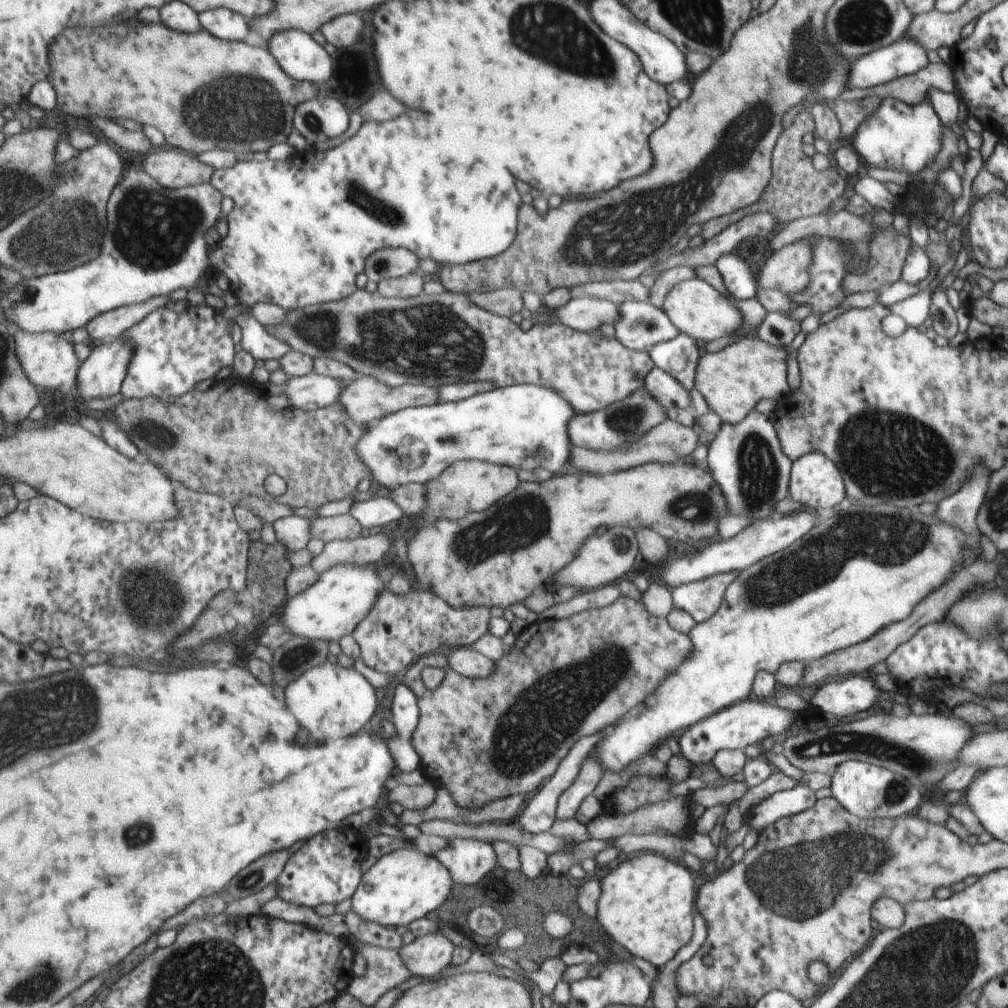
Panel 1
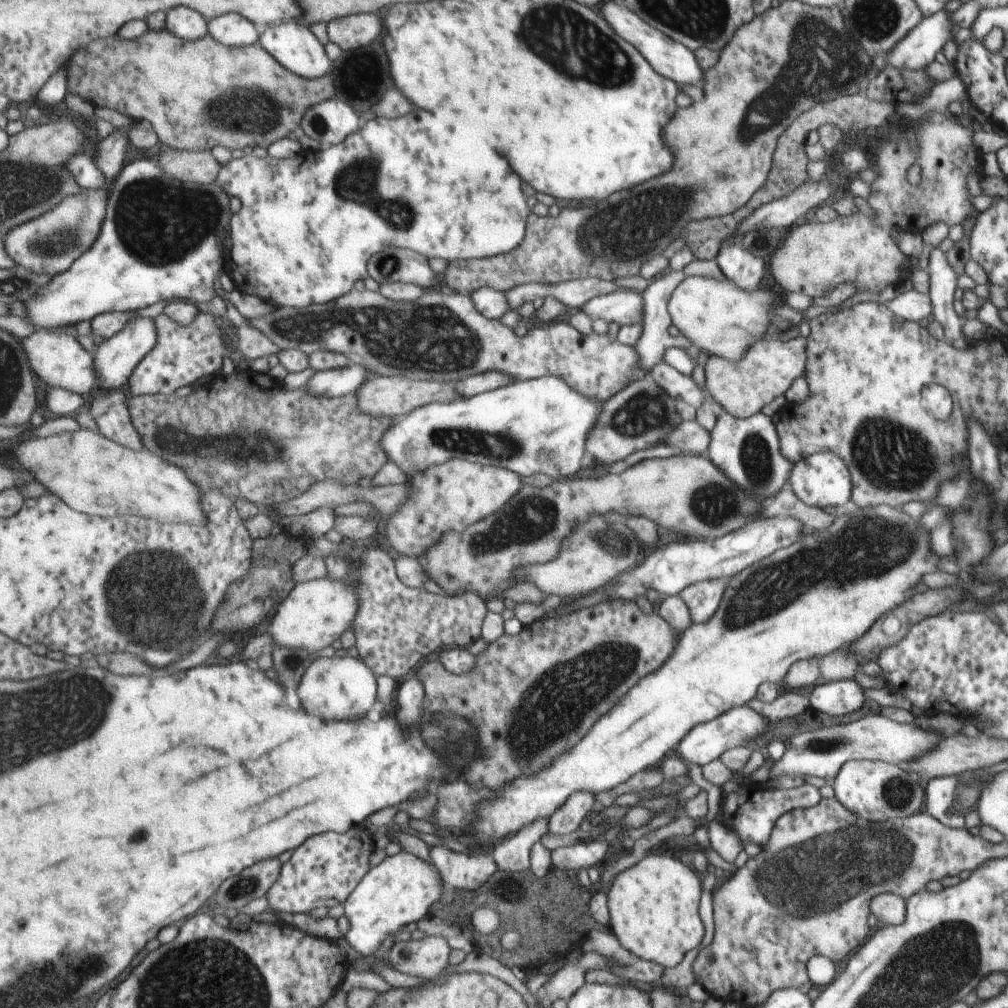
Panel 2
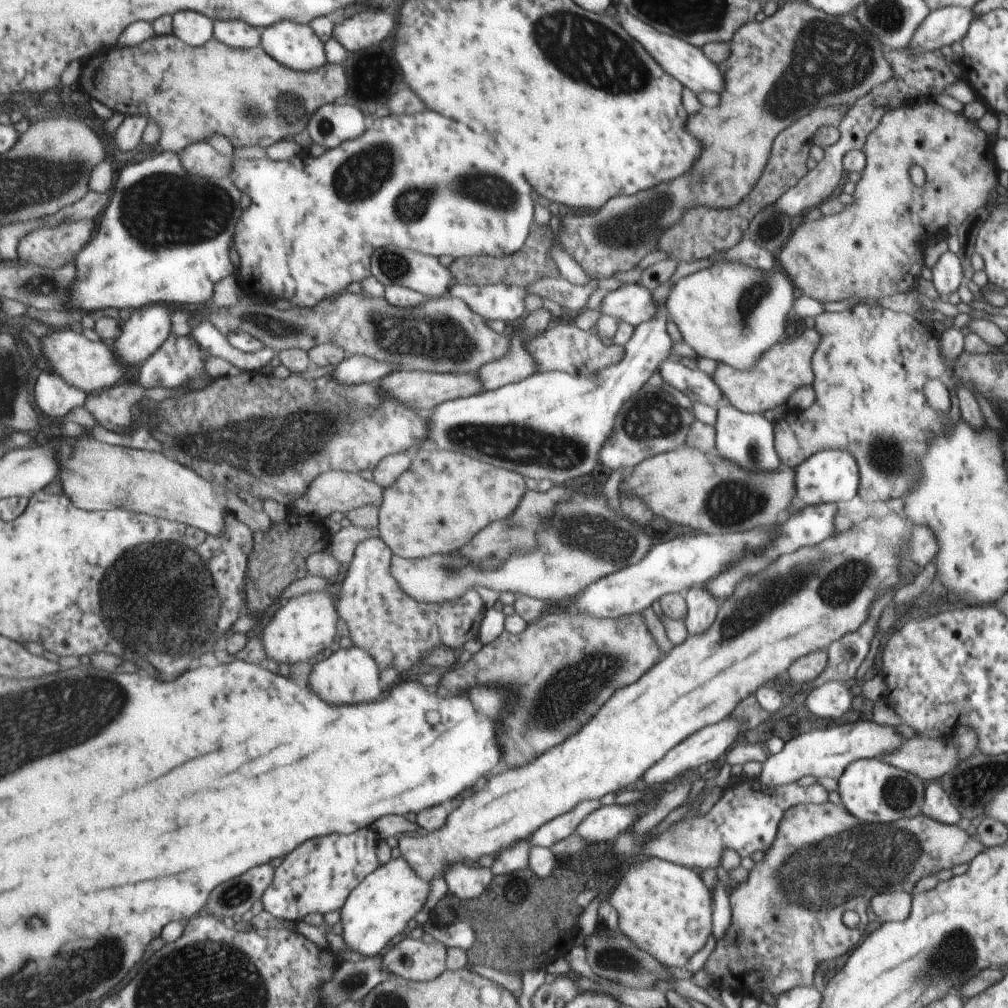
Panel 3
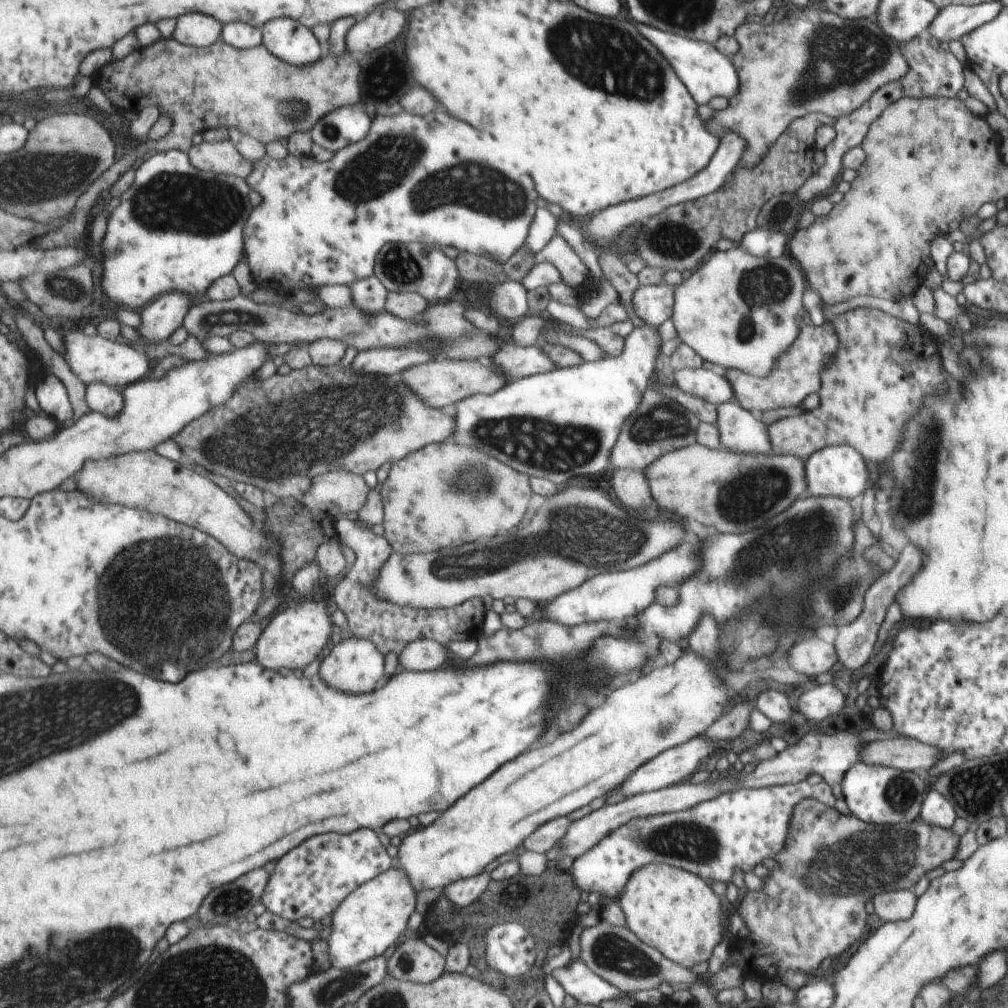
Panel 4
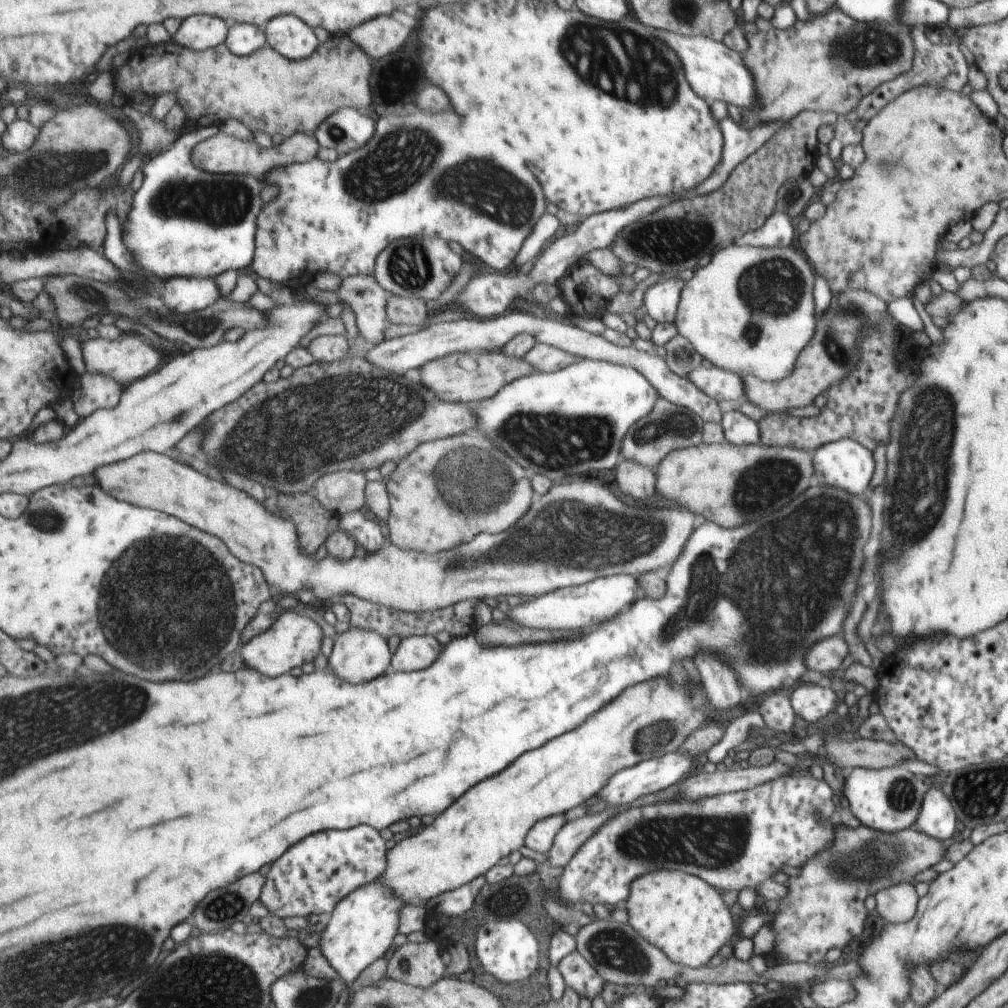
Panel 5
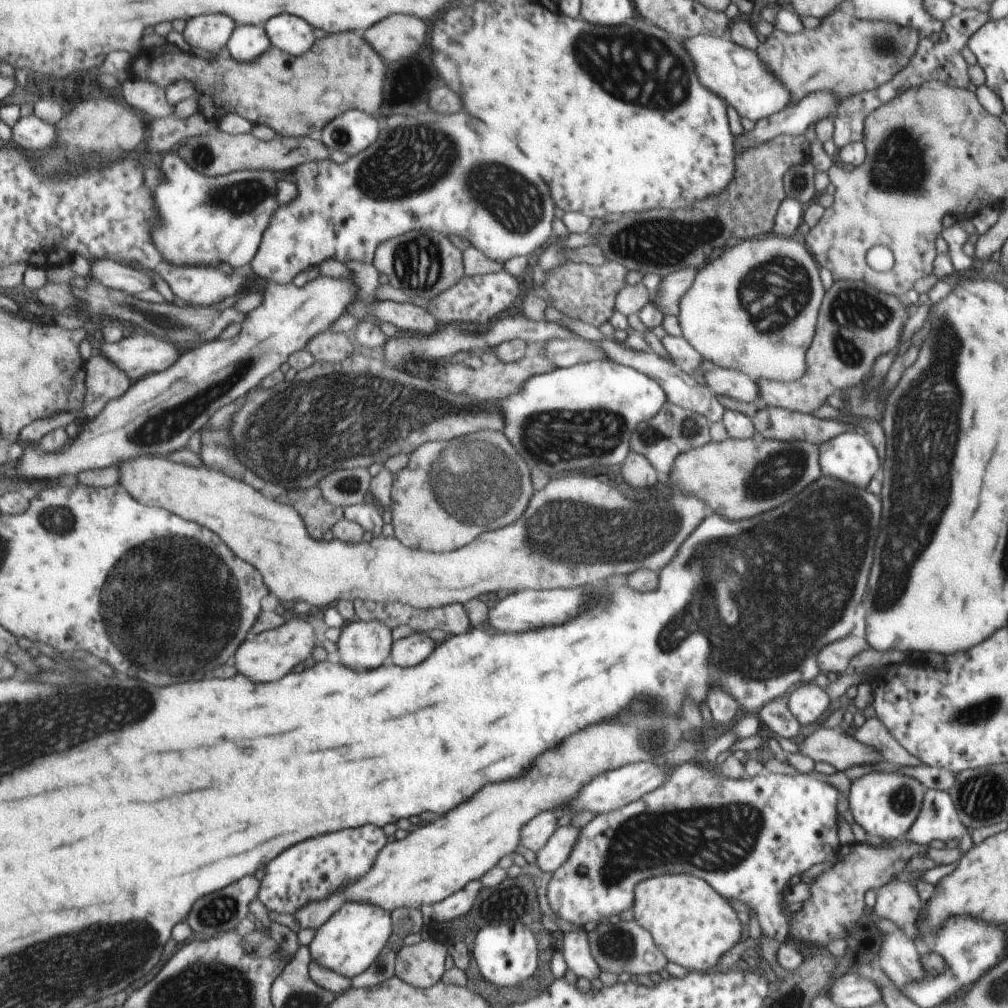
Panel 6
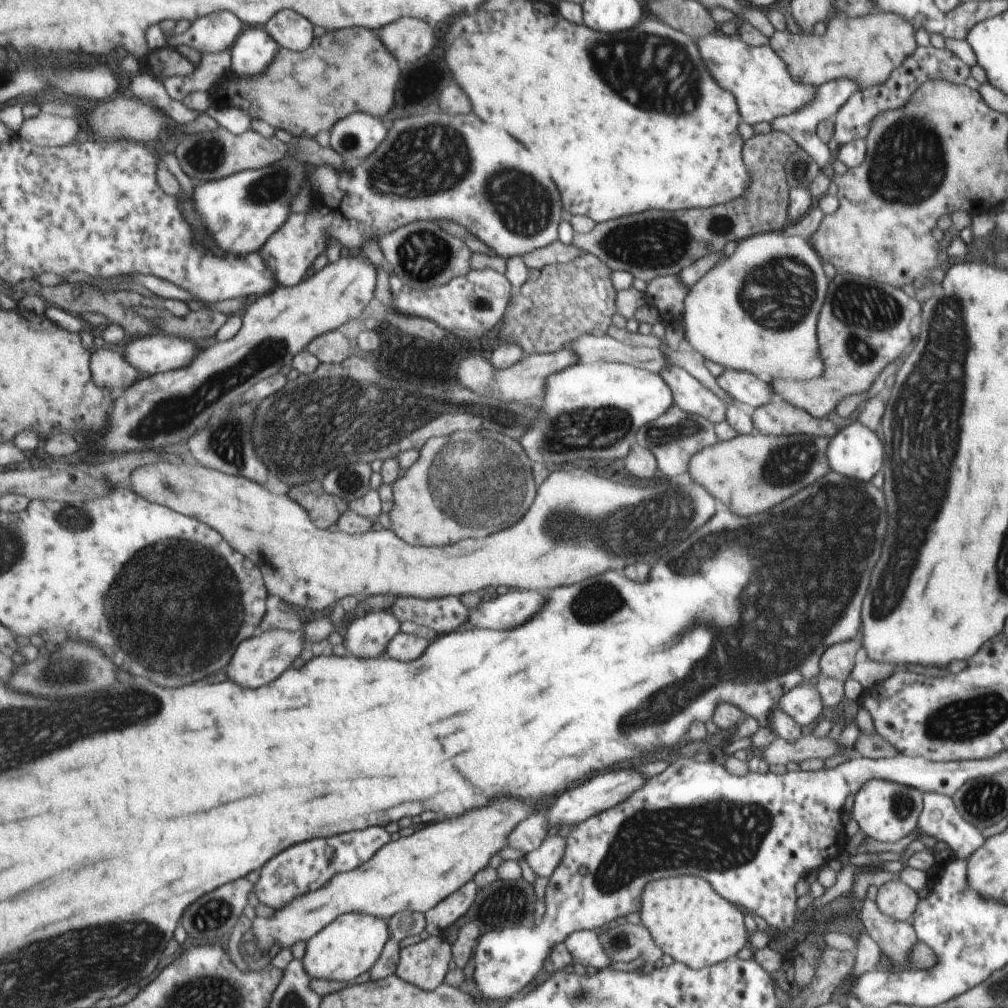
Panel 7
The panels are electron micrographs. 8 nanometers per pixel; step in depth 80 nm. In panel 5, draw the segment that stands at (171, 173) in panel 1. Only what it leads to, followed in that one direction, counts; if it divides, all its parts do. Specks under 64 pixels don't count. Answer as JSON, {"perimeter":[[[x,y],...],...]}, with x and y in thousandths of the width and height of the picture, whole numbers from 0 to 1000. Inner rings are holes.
{"perimeter":[[[216,129],[211,136],[195,143],[190,148],[189,157],[194,167],[209,174],[239,173],[241,175],[241,173],[247,173],[257,177],[269,171],[271,167],[277,167],[275,163],[283,161],[281,155],[265,151],[265,147],[259,147],[251,137],[249,139],[239,139],[239,137],[233,137],[233,135],[227,135],[227,133],[223,134]]]}

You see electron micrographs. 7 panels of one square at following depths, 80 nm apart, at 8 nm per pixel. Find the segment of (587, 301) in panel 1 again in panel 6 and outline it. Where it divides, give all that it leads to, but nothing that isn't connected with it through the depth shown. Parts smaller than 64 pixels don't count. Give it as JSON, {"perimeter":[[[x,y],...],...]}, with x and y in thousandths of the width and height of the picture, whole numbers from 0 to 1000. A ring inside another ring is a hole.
{"perimeter":[[[681,265],[656,277],[646,300],[659,313],[671,313],[673,301],[680,288],[684,286],[693,266]]]}

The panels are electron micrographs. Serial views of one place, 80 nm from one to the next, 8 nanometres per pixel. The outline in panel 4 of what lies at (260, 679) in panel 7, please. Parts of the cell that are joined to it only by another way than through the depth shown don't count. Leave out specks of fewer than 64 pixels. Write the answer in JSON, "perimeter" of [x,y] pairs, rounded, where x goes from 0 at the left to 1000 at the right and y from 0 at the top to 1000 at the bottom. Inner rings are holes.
{"perimeter":[[[295,593],[287,599],[284,605],[277,607],[265,620],[259,633],[255,635],[251,649],[253,656],[261,663],[277,665],[304,664],[313,654],[319,653],[318,647],[326,639],[326,635],[333,635],[330,629],[330,615],[324,603],[324,596],[320,593]]]}

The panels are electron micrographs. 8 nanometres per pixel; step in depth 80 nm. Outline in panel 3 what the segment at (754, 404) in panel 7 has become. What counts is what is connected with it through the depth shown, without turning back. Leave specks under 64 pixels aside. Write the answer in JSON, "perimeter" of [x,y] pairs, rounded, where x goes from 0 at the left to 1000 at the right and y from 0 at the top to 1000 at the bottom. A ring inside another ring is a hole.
{"perimeter":[[[664,353],[655,359],[654,371],[657,379],[674,387],[685,399],[695,399],[708,404],[717,394],[707,375],[692,366],[684,367],[671,354]]]}

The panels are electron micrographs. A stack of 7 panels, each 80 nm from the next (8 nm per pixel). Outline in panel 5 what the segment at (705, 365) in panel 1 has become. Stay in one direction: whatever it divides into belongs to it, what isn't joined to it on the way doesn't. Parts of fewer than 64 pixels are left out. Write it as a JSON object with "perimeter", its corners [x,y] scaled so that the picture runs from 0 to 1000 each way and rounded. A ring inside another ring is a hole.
{"perimeter":[[[842,286],[824,294],[820,308],[811,315],[805,337],[799,341],[790,364],[777,377],[757,378],[745,373],[737,373],[737,391],[742,399],[761,409],[780,408],[805,402],[811,392],[820,389],[824,382],[834,379],[840,369],[847,367],[852,359],[848,337],[856,323],[868,323],[872,317],[882,317],[880,300],[870,296],[860,288]]]}

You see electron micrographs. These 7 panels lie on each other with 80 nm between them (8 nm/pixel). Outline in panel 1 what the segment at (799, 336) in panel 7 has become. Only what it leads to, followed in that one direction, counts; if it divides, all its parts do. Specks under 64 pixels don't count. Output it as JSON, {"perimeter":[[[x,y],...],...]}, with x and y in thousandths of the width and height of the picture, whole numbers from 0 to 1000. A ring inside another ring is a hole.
{"perimeter":[[[691,275],[674,280],[660,292],[657,310],[665,318],[668,329],[688,335],[693,342],[709,336],[729,333],[730,327],[737,326],[736,313],[721,293],[715,292],[706,284]]]}

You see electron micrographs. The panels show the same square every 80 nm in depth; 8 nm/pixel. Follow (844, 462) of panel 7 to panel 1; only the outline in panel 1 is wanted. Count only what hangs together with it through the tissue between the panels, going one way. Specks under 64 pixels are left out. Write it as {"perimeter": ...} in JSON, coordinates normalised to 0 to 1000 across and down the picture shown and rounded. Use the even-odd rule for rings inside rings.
{"perimeter":[[[807,448],[786,457],[782,474],[782,493],[797,503],[803,503],[811,508],[819,510],[826,502],[838,498],[837,474],[826,456],[816,452],[814,448]]]}

